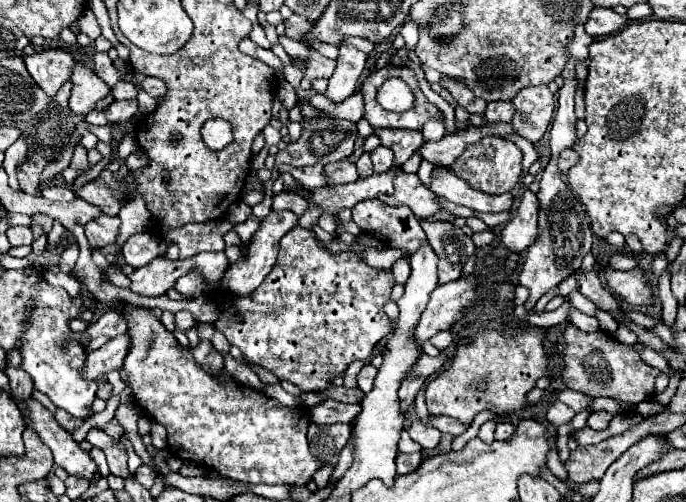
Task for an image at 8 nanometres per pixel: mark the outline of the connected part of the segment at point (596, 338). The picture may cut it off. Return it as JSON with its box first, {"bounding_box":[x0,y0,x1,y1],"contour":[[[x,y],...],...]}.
{"bounding_box":[563,324,659,408],"contour":[[[573,324],[565,326],[563,344],[565,344],[563,382],[569,390],[583,392],[593,398],[597,396],[613,398],[621,402],[625,408],[631,408],[645,400],[653,400],[655,378],[659,376],[659,370],[647,366],[631,346],[621,344],[603,330],[583,332]]]}

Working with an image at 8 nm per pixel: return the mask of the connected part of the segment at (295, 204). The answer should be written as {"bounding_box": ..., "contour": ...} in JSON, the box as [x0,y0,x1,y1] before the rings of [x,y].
{"bounding_box":[273,190,307,216],"contour":[[[283,190],[283,192],[279,192],[279,194],[273,196],[273,210],[275,212],[291,210],[297,216],[301,216],[307,210],[307,200],[303,196],[299,196],[299,194],[295,194],[295,192]]]}

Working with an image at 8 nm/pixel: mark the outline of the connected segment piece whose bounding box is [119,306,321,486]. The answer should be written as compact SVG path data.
M119 306L121 312L127 312L127 316L131 316L131 328L129 328L129 336L133 338L131 342L131 352L127 354L125 358L125 364L123 368L127 370L127 386L131 388L133 396L135 396L135 402L139 408L143 408L147 412L147 416L159 424L165 426L167 430L167 448L173 456L181 458L181 460L189 460L189 462L197 462L197 464L203 464L207 468L213 468L217 470L221 476L225 478L231 478L231 480L239 480L239 482L249 482L249 484L283 484L283 486L307 486L311 480L313 480L313 474L321 468L321 462L309 452L309 444L307 444L307 428L311 424L311 414L309 414L309 408L305 406L283 406L279 404L277 400L265 396L263 392L257 392L249 386L241 386L233 380L231 374L227 372L221 372L221 376L213 376L209 372L205 372L195 360L193 360L193 354L189 348L183 348L177 338L167 332L167 328L149 312L149 308L143 308L143 306Z

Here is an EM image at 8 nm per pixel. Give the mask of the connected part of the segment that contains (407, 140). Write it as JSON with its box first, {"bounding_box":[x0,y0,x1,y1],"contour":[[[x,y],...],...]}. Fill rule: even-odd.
{"bounding_box":[375,130,423,166],"contour":[[[375,130],[381,140],[381,146],[387,146],[395,154],[395,164],[403,166],[415,150],[423,144],[421,132],[403,132],[403,130]]]}

